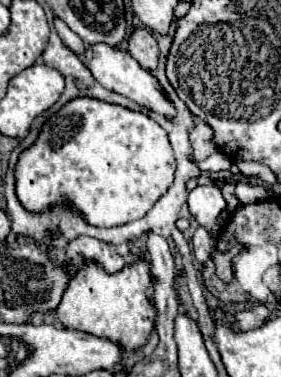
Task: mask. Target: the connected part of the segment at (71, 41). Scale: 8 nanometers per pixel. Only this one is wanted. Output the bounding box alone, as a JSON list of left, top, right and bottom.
[55,19,85,55]

